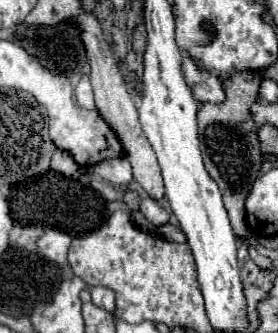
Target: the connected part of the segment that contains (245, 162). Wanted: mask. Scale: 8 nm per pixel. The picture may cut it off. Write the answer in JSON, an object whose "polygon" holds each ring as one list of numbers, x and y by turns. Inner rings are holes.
{"polygon":[[240,71,228,75,224,83,226,101,224,103,202,103,198,109,198,133,200,133,200,149,204,157,204,165,210,177,218,183,226,211,230,215,232,229,238,237,248,235,244,223,244,201,252,189,252,183,258,177,262,165,260,143,256,139,256,125,250,117,250,105,258,99,258,85,262,77,252,71]]}

